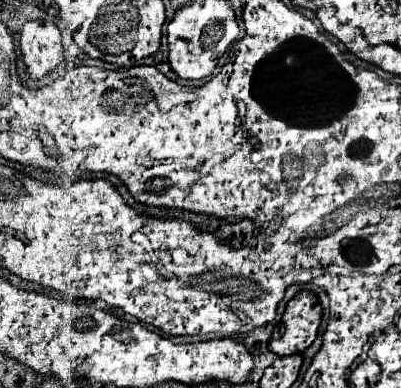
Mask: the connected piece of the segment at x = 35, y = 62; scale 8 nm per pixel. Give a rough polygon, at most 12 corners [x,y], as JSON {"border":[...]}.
{"border":[[29,20],[19,48],[33,80],[63,58],[61,32]]}

